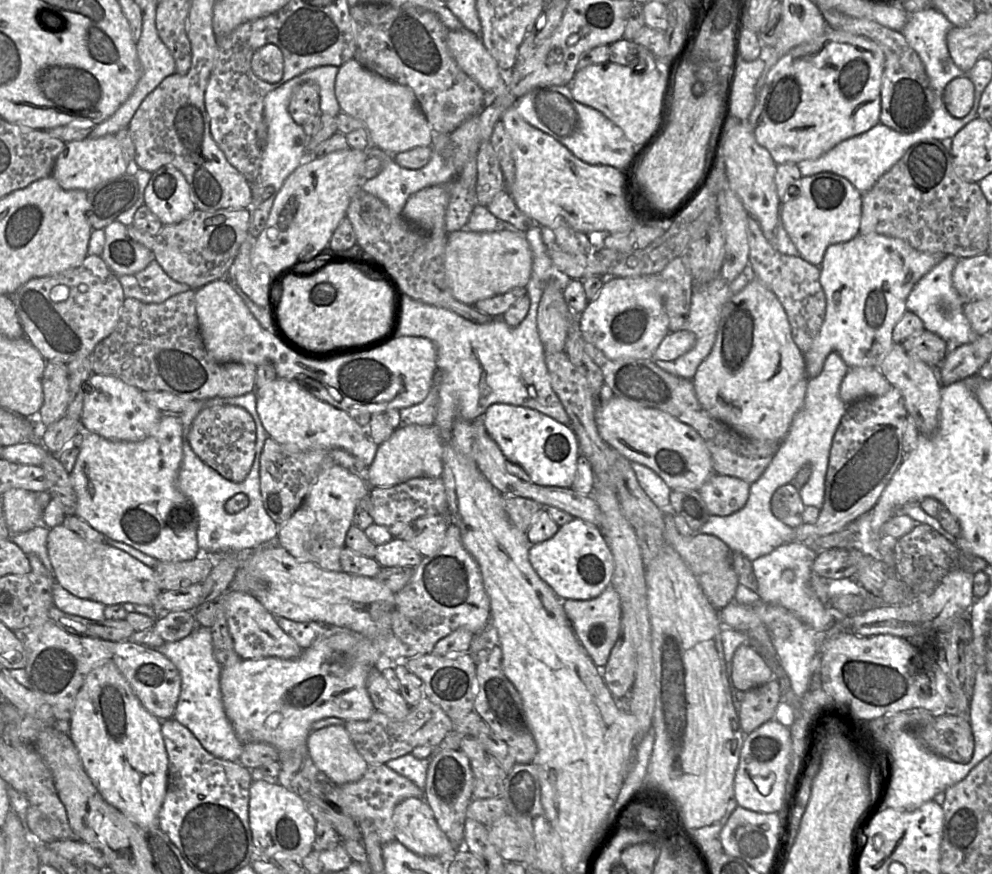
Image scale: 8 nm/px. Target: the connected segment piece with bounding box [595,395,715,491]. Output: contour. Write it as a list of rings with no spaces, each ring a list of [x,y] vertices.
[[[600,395],[595,410],[595,423],[600,437],[613,449],[631,462],[637,462],[652,469],[671,490],[695,490],[714,474],[710,452],[698,432],[675,417],[655,408],[640,406],[618,396],[606,404],[600,404]]]

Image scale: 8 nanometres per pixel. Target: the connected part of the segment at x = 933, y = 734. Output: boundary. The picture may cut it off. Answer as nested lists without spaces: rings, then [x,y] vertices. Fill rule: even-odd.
[[[931,711],[926,713],[931,717],[929,721],[914,725],[906,731],[915,736],[933,753],[953,762],[968,763],[974,751],[974,737],[967,716],[961,713],[933,713]]]

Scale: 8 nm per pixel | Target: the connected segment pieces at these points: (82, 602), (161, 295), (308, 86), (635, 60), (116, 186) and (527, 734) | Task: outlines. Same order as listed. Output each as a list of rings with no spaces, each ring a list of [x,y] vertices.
[[[55,583],[52,590],[54,606],[59,610],[94,621],[105,620],[105,605],[92,600],[81,599]]]
[[[151,261],[143,270],[118,277],[126,298],[143,303],[162,303],[169,297],[192,290],[188,285],[171,279],[160,265]]]
[[[308,81],[298,85],[292,92],[288,111],[293,121],[304,125],[306,121],[320,113],[319,87]]]
[[[621,39],[609,45],[609,62],[646,69],[655,67],[658,59],[647,48],[633,41]]]
[[[123,174],[87,192],[87,220],[93,230],[104,229],[138,199],[134,175]]]
[[[499,645],[481,649],[475,655],[478,692],[474,700],[474,711],[491,730],[508,746],[516,764],[530,764],[537,754],[537,745],[528,727],[521,697],[511,681],[502,671],[502,649]]]

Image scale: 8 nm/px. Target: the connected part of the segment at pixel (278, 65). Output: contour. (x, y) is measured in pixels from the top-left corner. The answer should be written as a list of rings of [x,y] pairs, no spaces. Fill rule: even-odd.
[[[267,44],[258,49],[252,56],[251,69],[263,81],[268,83],[280,81],[284,73],[281,50],[273,44]]]

